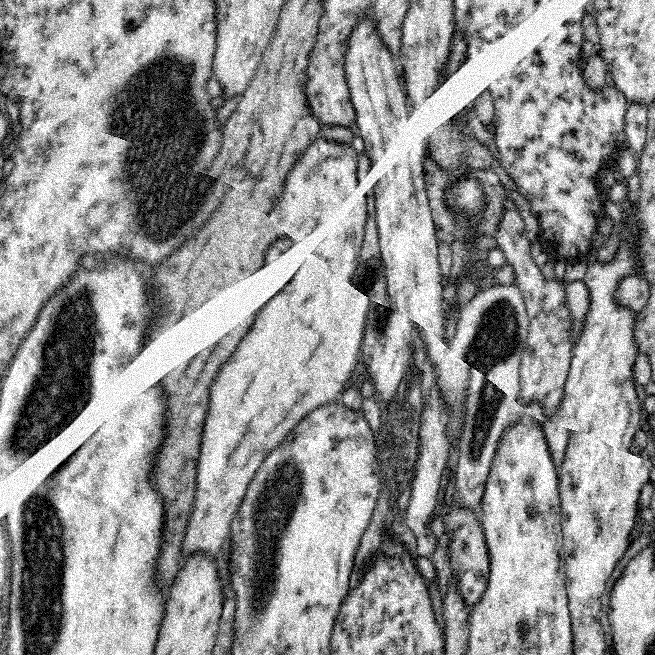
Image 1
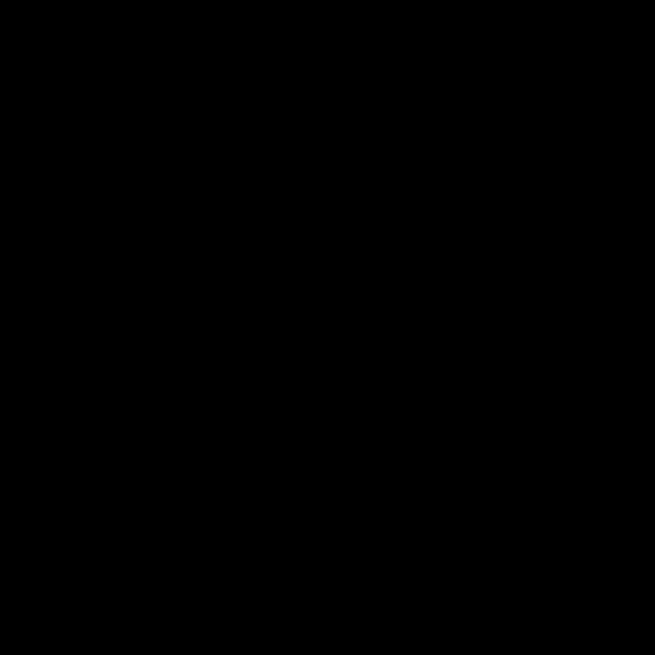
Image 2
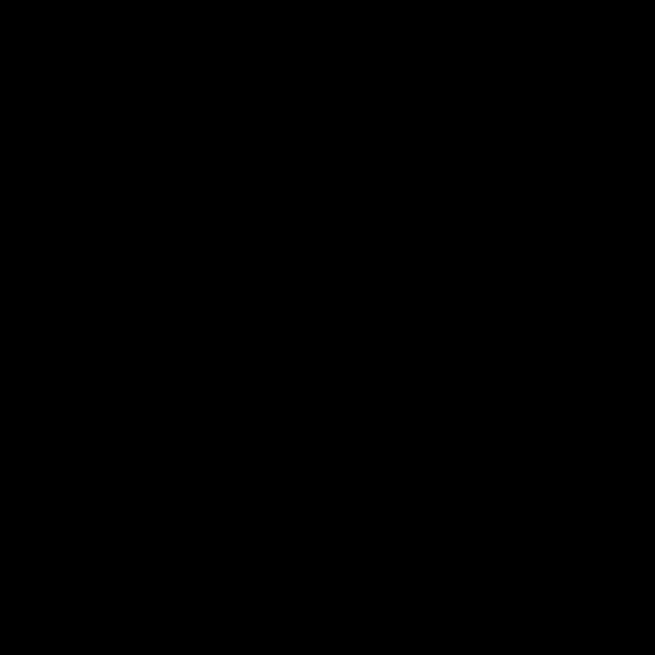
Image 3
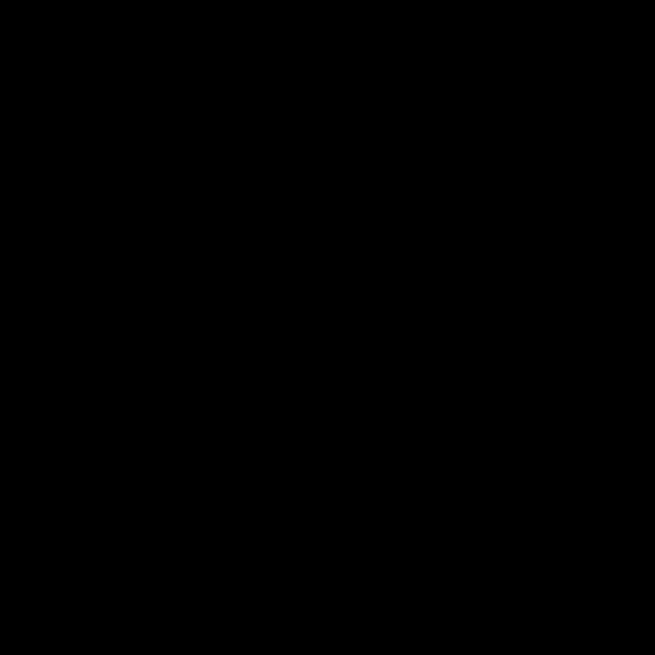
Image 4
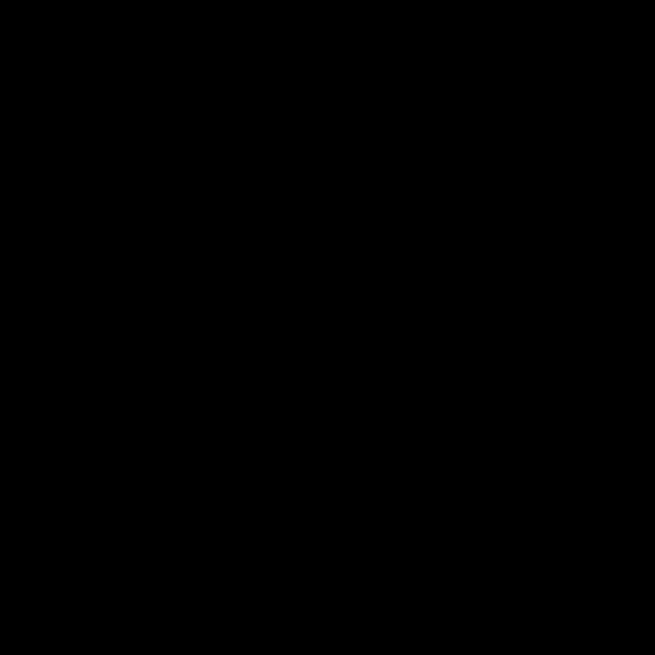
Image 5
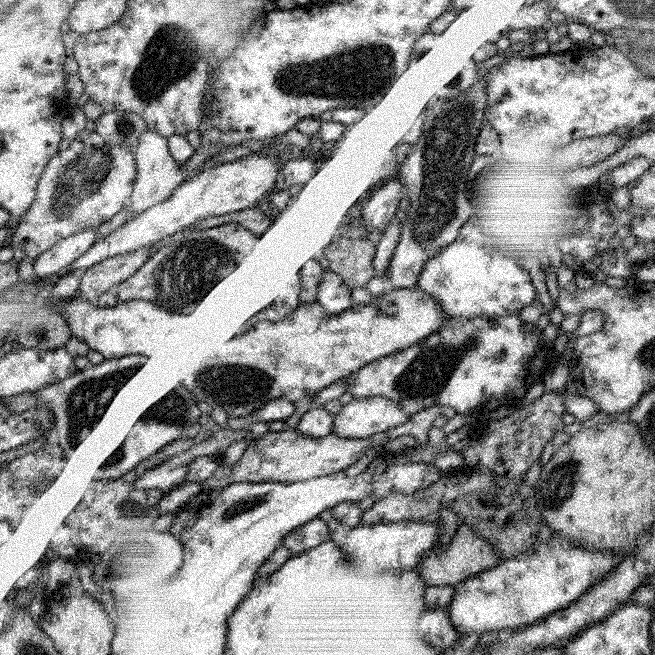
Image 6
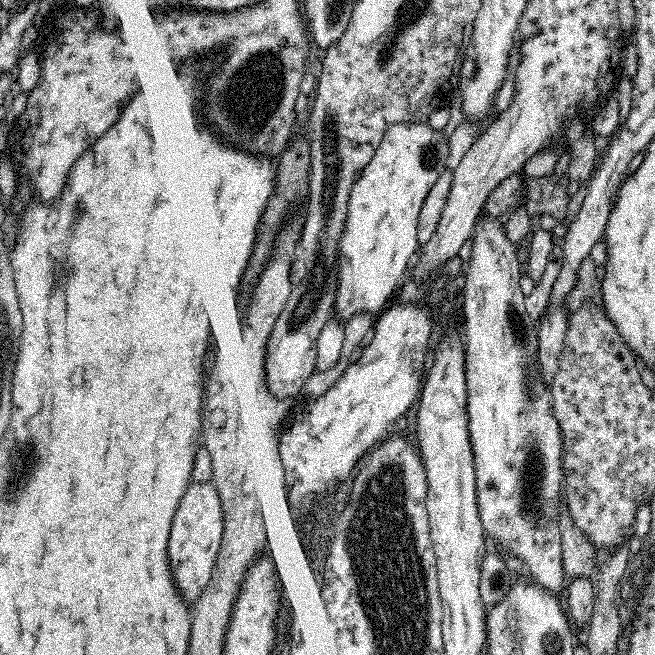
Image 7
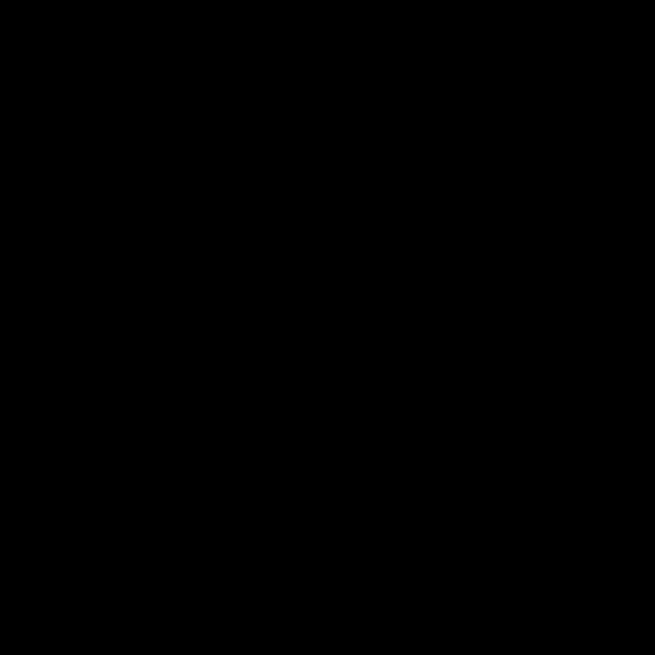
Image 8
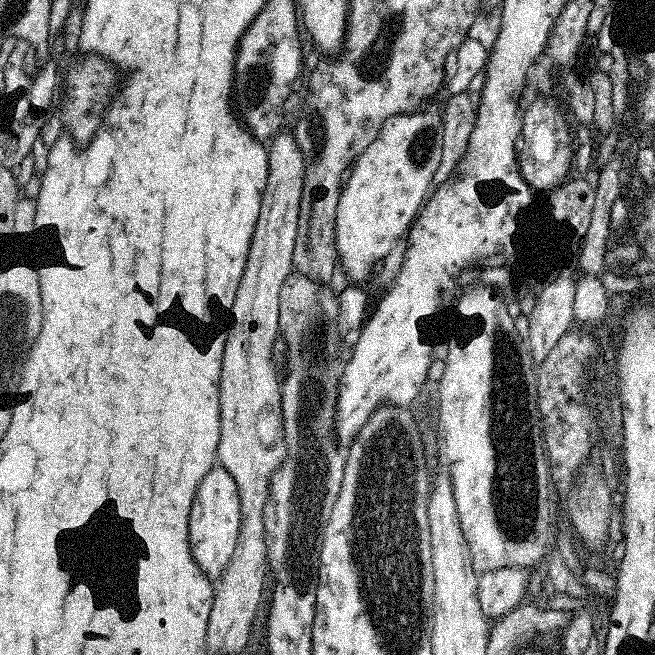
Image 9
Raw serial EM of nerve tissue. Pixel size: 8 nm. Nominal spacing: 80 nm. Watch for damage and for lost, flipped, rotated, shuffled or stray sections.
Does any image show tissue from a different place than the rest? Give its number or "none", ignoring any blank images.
6

